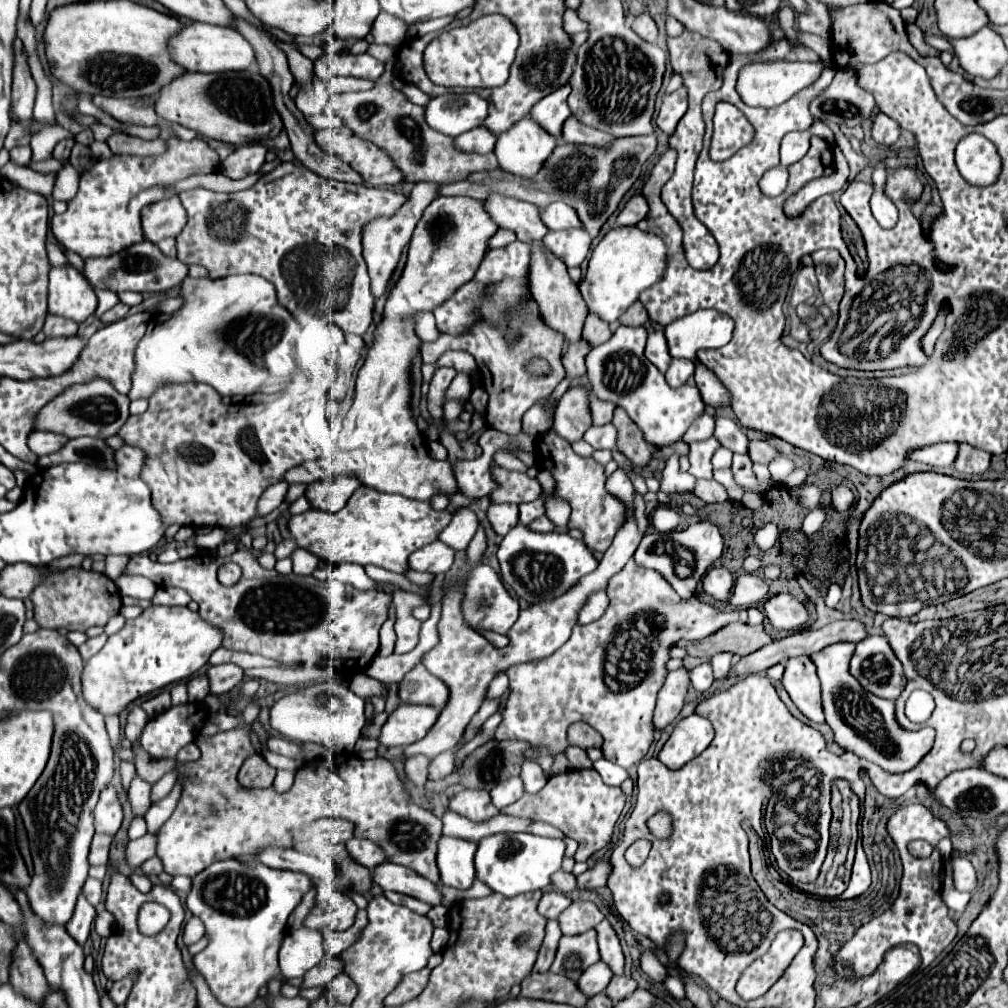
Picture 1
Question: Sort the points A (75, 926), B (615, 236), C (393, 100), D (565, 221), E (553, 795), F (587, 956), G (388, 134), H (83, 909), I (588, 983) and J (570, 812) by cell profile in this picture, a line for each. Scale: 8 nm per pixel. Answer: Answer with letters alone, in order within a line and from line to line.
A H
B
C G
D
E J
F
I

